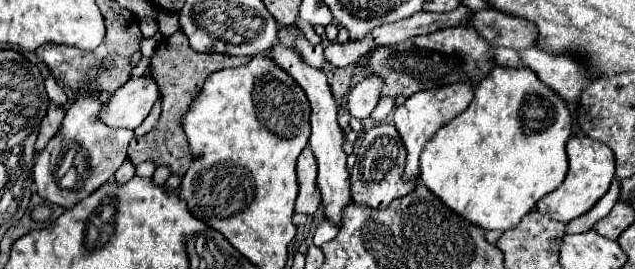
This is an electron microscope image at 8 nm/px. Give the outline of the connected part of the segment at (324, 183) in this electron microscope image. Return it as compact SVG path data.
M278 43L274 47L274 51L270 53L270 57L286 71L290 73L298 83L300 87L304 89L308 101L310 101L310 107L312 107L312 117L310 117L310 125L312 125L312 135L310 135L310 149L314 151L316 155L316 161L318 161L318 189L322 193L322 205L324 205L324 215L334 221L334 223L340 223L340 217L342 217L342 209L350 203L350 173L346 171L346 153L342 151L342 141L344 141L344 135L342 135L342 129L336 121L336 111L338 111L338 105L330 93L330 87L328 87L328 81L326 81L326 75L324 71L320 69L314 69L310 65L306 65L300 55L292 49L292 47L284 47L282 43Z

